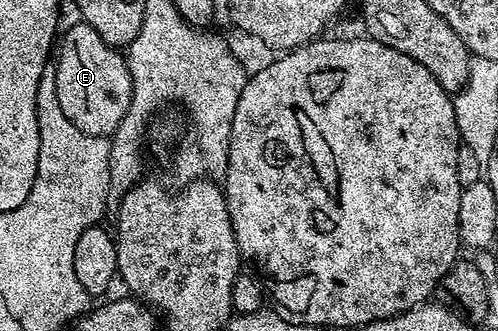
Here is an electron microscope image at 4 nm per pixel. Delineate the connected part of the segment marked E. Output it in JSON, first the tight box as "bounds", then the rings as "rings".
{"bounds":[55,22,133,137],"rings":[[[76,22],[66,31],[64,28],[55,51],[55,89],[59,93],[59,105],[83,133],[112,137],[131,105],[133,86],[129,64],[126,56],[118,48],[107,45],[91,25]]]}

